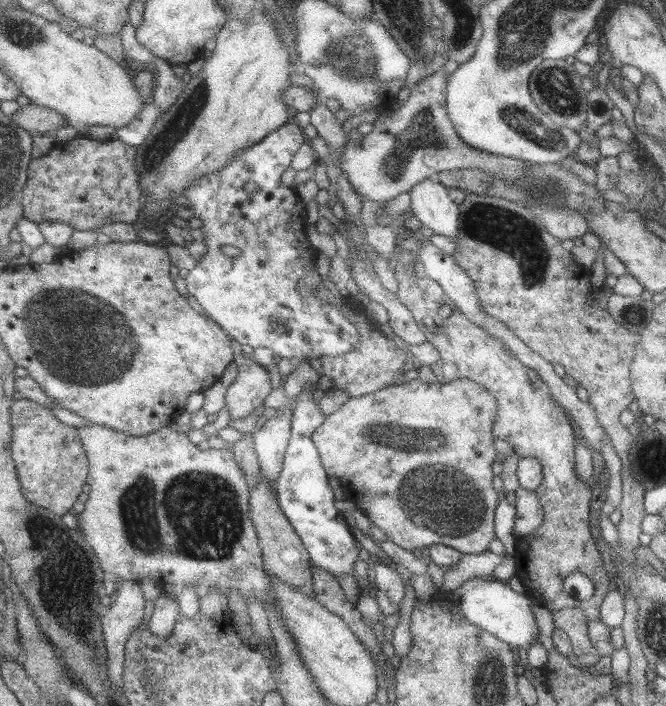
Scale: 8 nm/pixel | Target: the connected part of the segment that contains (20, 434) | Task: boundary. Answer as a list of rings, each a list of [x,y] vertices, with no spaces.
[[[22,397],[13,408],[15,434],[11,444],[12,458],[27,500],[63,516],[77,504],[83,486],[90,477],[90,460],[79,431],[63,424],[48,406]]]

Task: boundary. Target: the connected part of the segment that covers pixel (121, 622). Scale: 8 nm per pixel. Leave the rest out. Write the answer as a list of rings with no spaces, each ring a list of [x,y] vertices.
[[[125,580],[121,587],[114,593],[114,603],[106,610],[102,623],[103,632],[106,638],[106,645],[109,650],[110,679],[118,686],[118,690],[124,690],[124,674],[126,669],[126,644],[134,635],[138,626],[144,622],[145,596],[141,590],[141,583],[138,580]]]

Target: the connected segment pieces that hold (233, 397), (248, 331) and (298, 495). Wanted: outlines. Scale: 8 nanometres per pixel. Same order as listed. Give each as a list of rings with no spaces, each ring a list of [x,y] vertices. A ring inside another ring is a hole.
[[[245,355],[241,360],[240,376],[228,388],[226,396],[230,425],[233,426],[239,419],[251,416],[259,406],[265,405],[272,390],[269,369],[251,356]]]
[[[287,122],[281,129],[266,136],[259,144],[244,150],[236,156],[223,170],[204,176],[192,182],[184,196],[192,207],[189,215],[203,222],[201,230],[205,234],[208,251],[198,265],[189,271],[185,281],[191,294],[207,312],[207,315],[218,322],[230,336],[240,344],[248,344],[253,348],[272,348],[280,357],[289,359],[293,371],[303,364],[308,364],[311,356],[317,359],[325,356],[345,354],[358,347],[362,334],[355,323],[351,322],[342,310],[331,302],[322,302],[316,290],[301,296],[297,284],[309,270],[320,274],[325,268],[324,257],[305,236],[307,224],[307,205],[292,190],[281,183],[283,172],[292,166],[294,156],[307,142],[305,132],[296,122]],[[254,182],[259,190],[249,194],[245,192],[245,184]],[[221,246],[237,247],[240,255],[229,257],[223,254]]]
[[[314,379],[312,384],[308,384],[304,391],[295,397],[292,438],[285,456],[283,472],[276,486],[280,506],[306,544],[313,564],[338,577],[340,574],[353,572],[361,550],[357,546],[353,526],[346,519],[345,513],[335,506],[335,490],[331,486],[326,467],[322,464],[319,448],[315,445],[315,432],[327,418],[311,397],[315,389]]]

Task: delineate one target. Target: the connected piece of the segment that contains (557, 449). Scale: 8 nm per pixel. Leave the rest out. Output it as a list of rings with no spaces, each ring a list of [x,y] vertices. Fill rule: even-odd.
[[[397,274],[397,292],[396,297],[407,310],[411,312],[413,320],[425,335],[426,341],[430,342],[435,350],[438,352],[438,359],[428,365],[436,381],[446,383],[458,378],[468,378],[477,384],[484,386],[488,393],[491,393],[497,403],[497,413],[493,419],[493,427],[491,427],[491,434],[495,439],[504,441],[515,453],[517,457],[532,457],[541,464],[542,478],[541,484],[537,486],[533,495],[537,497],[539,505],[542,506],[543,516],[542,521],[536,529],[533,529],[529,534],[523,537],[516,537],[515,552],[513,558],[516,562],[516,574],[522,586],[526,589],[525,594],[533,597],[537,604],[547,608],[549,611],[561,610],[567,607],[577,607],[584,609],[586,616],[587,634],[593,648],[599,654],[599,660],[590,667],[585,667],[579,663],[571,651],[571,643],[566,634],[561,629],[554,629],[552,632],[552,646],[559,653],[562,654],[569,662],[577,668],[589,671],[590,673],[609,674],[610,662],[614,648],[610,643],[610,629],[607,628],[599,620],[599,609],[605,593],[610,589],[607,572],[603,568],[603,562],[599,552],[595,549],[595,543],[591,539],[589,533],[589,504],[591,499],[591,487],[588,484],[577,479],[575,474],[575,458],[574,446],[579,440],[578,432],[573,426],[573,423],[567,417],[567,413],[563,408],[555,402],[551,396],[549,387],[539,378],[537,373],[533,374],[533,370],[529,370],[527,366],[521,364],[519,359],[501,342],[490,334],[487,334],[480,326],[474,325],[455,305],[454,302],[446,295],[438,282],[427,277],[418,278],[413,274]],[[439,306],[449,306],[451,313],[447,317],[441,317],[437,310]],[[428,316],[432,318],[437,327],[440,328],[437,333],[430,333],[421,323],[421,320]],[[572,573],[580,573],[591,582],[593,582],[593,594],[589,600],[579,600],[573,596],[564,586],[564,577]]]

